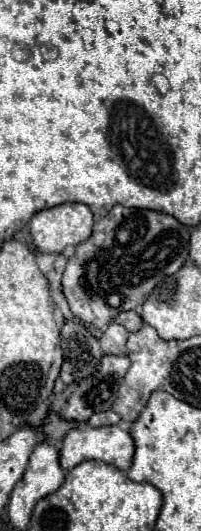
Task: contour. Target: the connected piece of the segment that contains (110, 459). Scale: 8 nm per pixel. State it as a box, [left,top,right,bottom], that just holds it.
[59,425,135,471]

